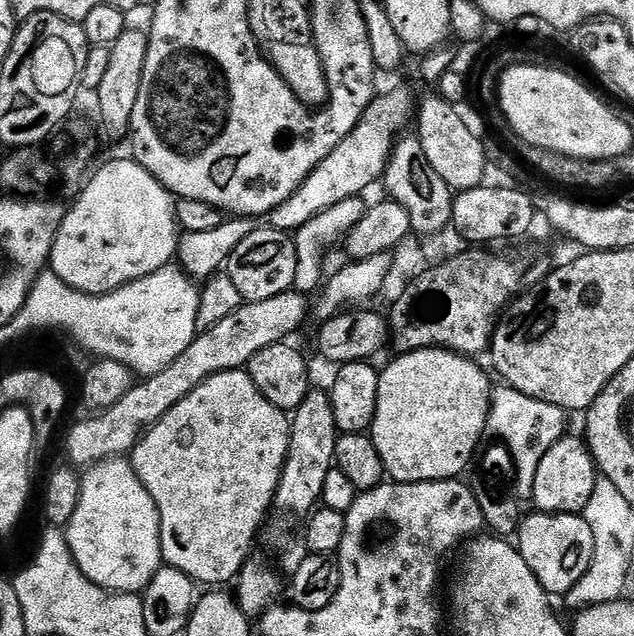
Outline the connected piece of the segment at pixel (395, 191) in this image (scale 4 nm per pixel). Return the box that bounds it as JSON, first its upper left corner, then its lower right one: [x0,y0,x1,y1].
[383,137,454,235]

